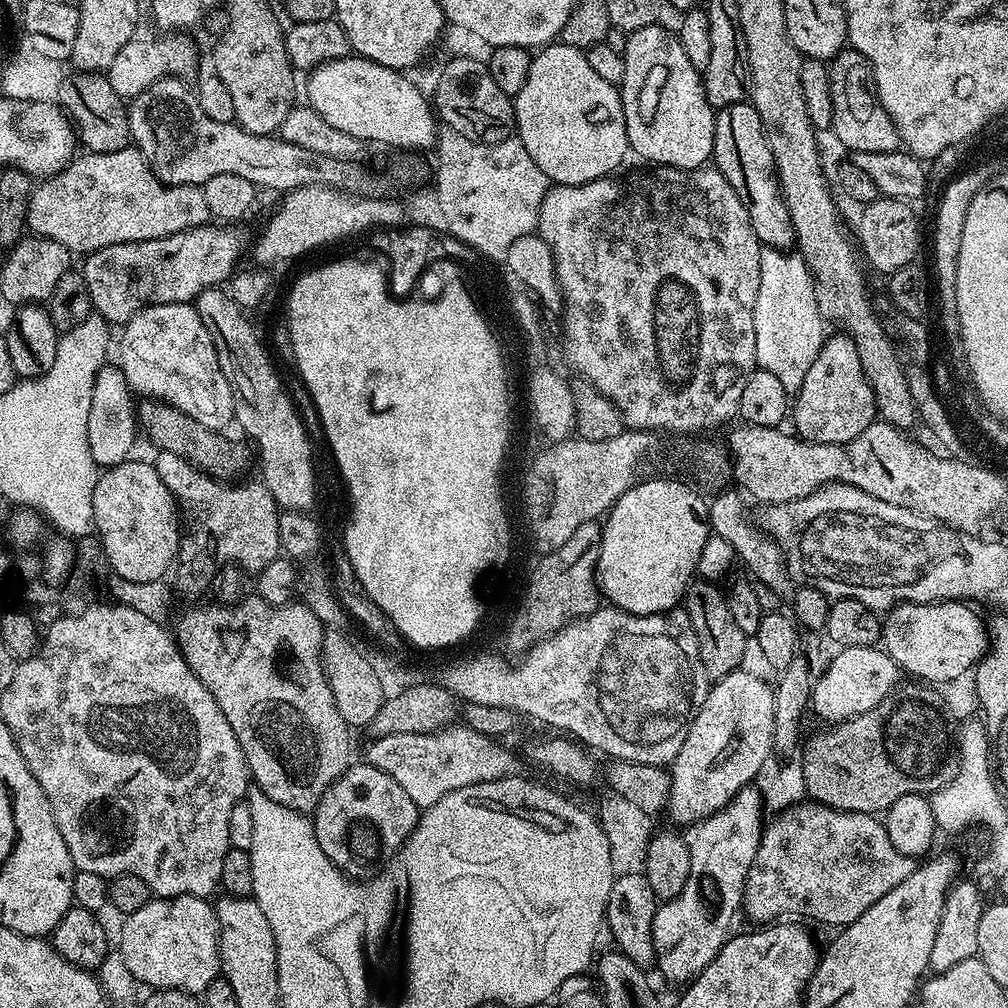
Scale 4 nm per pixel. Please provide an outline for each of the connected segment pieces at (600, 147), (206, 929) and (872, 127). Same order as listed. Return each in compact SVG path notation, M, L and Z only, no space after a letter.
M553 42L539 49L539 51L532 56L530 70L526 74L526 80L522 82L522 90L518 90L518 94L514 97L514 107L516 110L515 135L519 137L522 146L524 146L526 152L530 154L530 158L538 164L538 168L548 176L549 181L551 181L553 185L585 184L586 182L597 180L603 176L611 176L617 171L616 167L623 162L624 155L629 155L630 149L628 147L628 139L626 138L626 118L622 110L619 87L610 82L606 82L606 78L601 78L601 76L590 67L587 55L585 55L581 49L575 48L574 46L566 46L559 42Z
M178 895L171 897L155 897L150 898L143 904L138 910L127 913L125 920L120 928L120 934L118 936L118 944L116 944L116 950L122 954L122 960L129 967L131 976L137 980L137 983L141 985L148 985L151 989L176 989L182 992L187 992L192 995L199 995L204 992L206 986L213 980L217 979L219 975L220 966L220 950L219 950L219 928L217 926L217 916L215 907L209 903L207 899L194 895Z
M846 46L838 55L832 57L828 64L828 77L832 99L831 131L836 132L837 138L848 147L847 151L897 151L901 147L900 135L876 96L876 85L872 83L872 68L868 59L858 54L858 50Z

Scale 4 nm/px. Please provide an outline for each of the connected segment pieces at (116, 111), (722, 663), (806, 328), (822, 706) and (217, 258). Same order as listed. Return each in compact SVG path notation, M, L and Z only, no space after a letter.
M98 72L71 75L63 77L58 104L74 121L74 131L79 143L87 151L102 154L129 147L128 109L125 101L114 90L114 86L110 86L107 75Z
M693 579L684 594L683 607L688 613L690 622L698 638L700 661L704 673L713 681L721 680L726 674L737 671L744 660L744 651L750 648L749 637L738 630L738 622L734 622L734 614L730 614L728 597L719 583L710 580Z
M767 246L760 249L760 285L758 298L754 302L754 338L756 339L756 364L764 368L778 382L782 382L789 394L799 392L802 382L806 378L806 370L818 358L820 347L826 339L826 321L820 314L820 307L814 294L812 271L796 250L781 250Z
M854 646L840 648L837 656L824 668L820 677L811 685L810 712L820 720L843 722L853 716L860 716L866 710L875 708L893 695L892 687L902 677L902 670L895 664L883 647Z
M212 227L191 228L189 232L179 232L166 238L115 244L87 253L83 257L82 275L95 315L109 325L123 326L133 314L141 312L150 304L186 304L195 301L196 295L202 290L223 285L238 268L236 240L230 233Z

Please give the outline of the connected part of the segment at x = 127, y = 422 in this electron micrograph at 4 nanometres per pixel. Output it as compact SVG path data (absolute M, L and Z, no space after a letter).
M105 366L96 371L90 398L90 416L86 418L86 446L97 469L112 468L133 455L132 443L138 437L138 414L134 404L132 408L132 399L123 368Z

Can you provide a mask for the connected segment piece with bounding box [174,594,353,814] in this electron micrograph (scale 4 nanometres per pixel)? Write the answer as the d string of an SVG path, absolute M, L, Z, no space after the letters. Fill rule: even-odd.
M248 594L241 599L239 604L231 606L215 606L207 612L204 608L192 608L180 620L180 625L174 631L174 640L178 645L178 651L183 656L185 663L197 678L204 683L206 690L210 692L218 710L230 724L230 730L234 730L234 738L238 738L238 746L244 755L244 762L248 765L248 775L251 783L264 791L266 798L286 806L294 812L308 814L316 807L316 803L324 796L324 791L329 788L341 774L348 769L352 756L352 744L348 741L350 729L348 723L338 714L338 706L334 706L334 694L328 685L328 679L324 677L322 653L326 639L326 629L323 621L316 617L314 610L308 608L307 603L293 602L291 604L271 604L262 597ZM280 651L288 652L288 676L280 673L276 665L276 659Z

